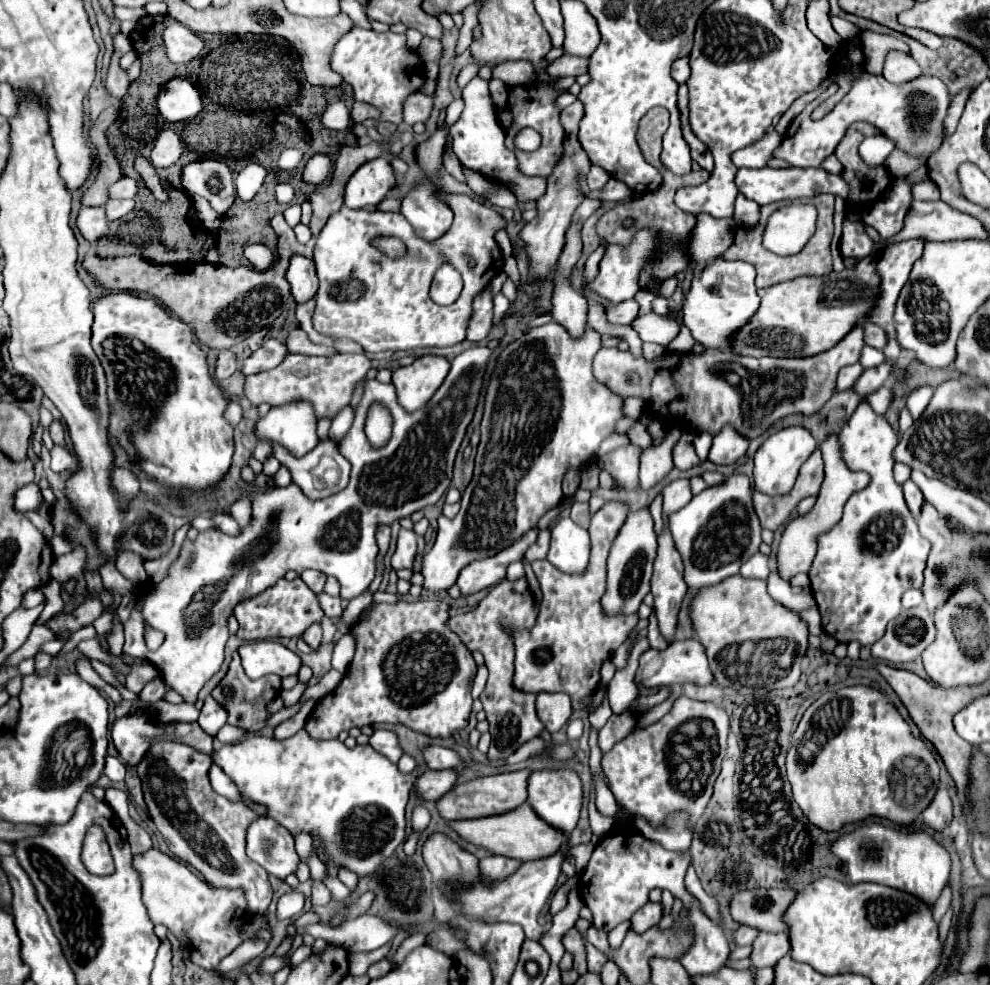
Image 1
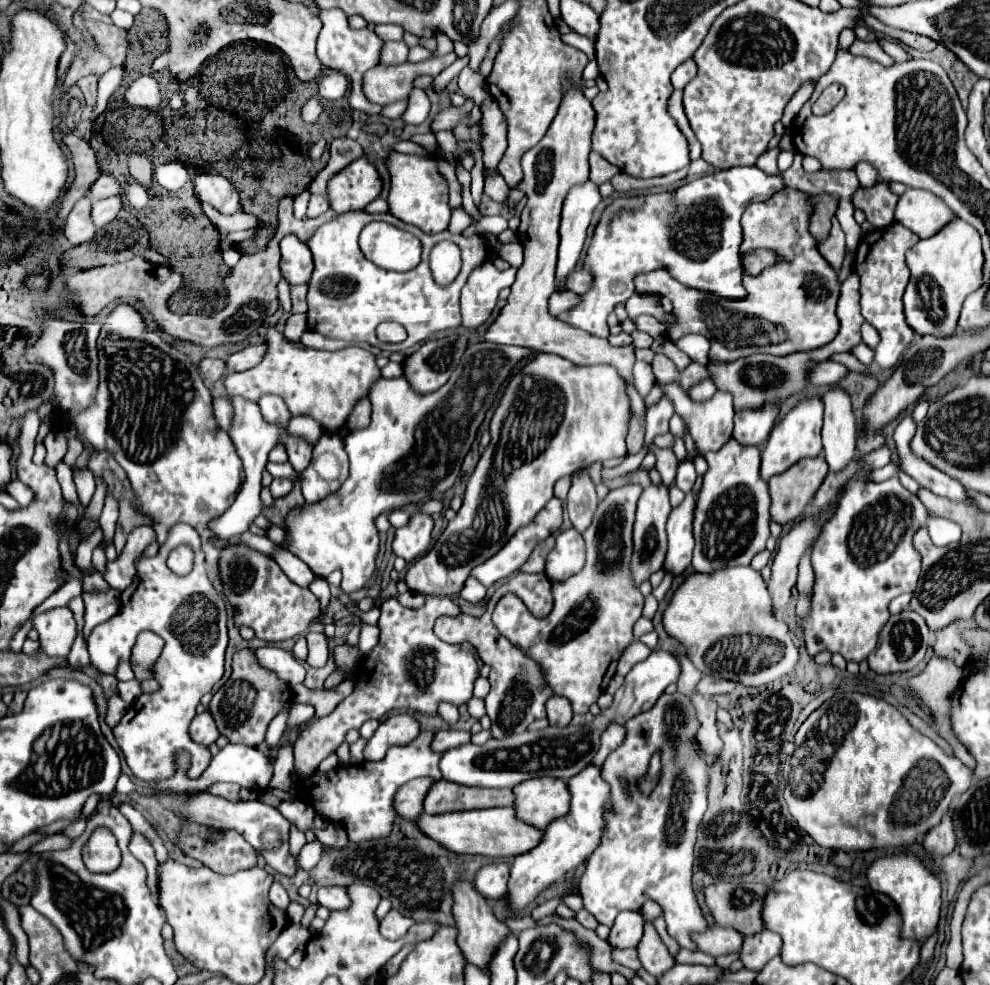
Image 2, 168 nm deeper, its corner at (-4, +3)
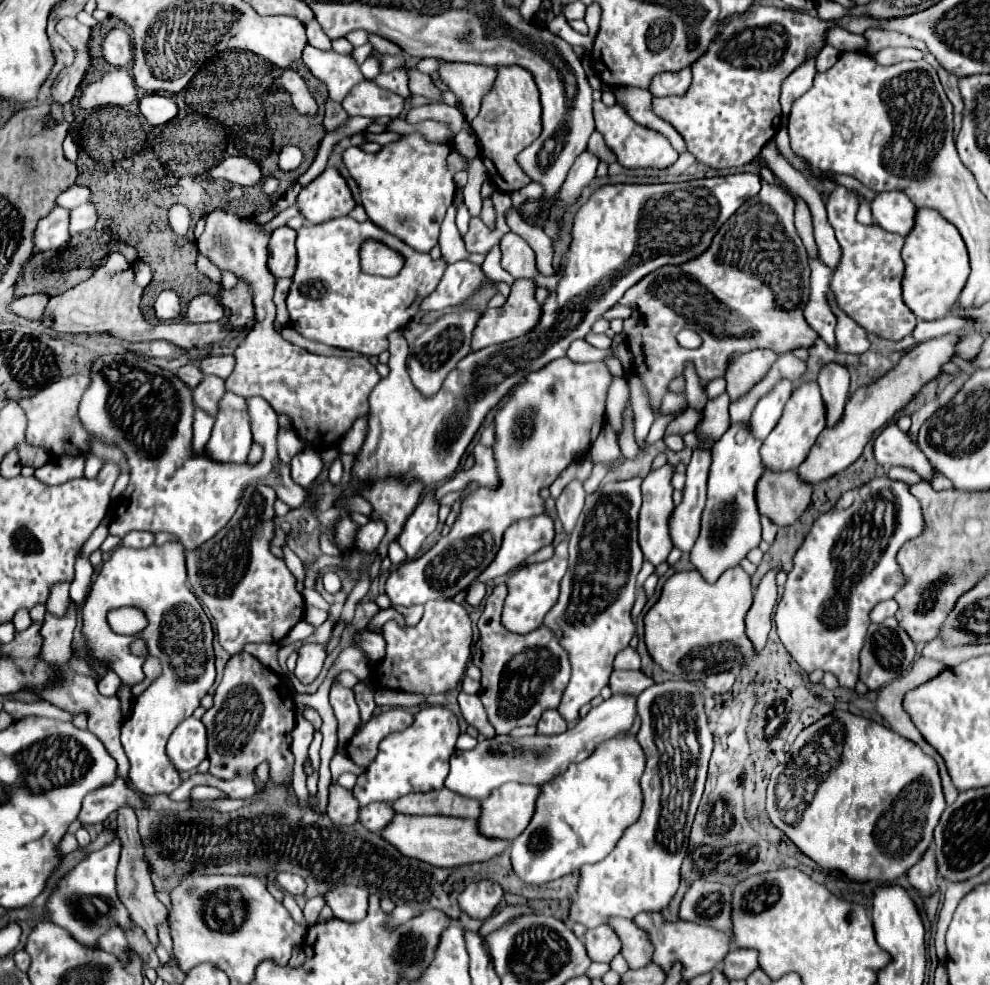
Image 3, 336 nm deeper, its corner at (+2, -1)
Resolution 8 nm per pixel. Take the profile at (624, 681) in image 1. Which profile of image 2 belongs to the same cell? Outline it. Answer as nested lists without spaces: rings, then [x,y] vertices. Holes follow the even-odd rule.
[[[679,691],[661,695],[653,709],[637,715],[625,729],[627,737],[623,745],[603,763],[605,779],[611,783],[613,809],[605,815],[609,821],[605,841],[597,853],[589,857],[585,871],[579,877],[579,895],[583,907],[607,927],[613,925],[621,911],[639,911],[647,899],[653,899],[665,913],[669,935],[673,935],[683,949],[697,951],[689,935],[703,933],[707,921],[691,889],[691,867],[697,825],[707,809],[709,763],[695,739],[699,729],[695,707],[691,697]],[[655,753],[661,755],[661,777],[653,791],[645,795],[637,783],[645,777],[651,755]],[[621,779],[629,783],[629,793],[623,791]]]

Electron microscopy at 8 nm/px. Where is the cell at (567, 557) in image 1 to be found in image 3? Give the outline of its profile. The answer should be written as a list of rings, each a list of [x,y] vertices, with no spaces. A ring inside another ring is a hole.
[[[567,539],[555,547],[555,555],[551,559],[533,563],[533,565],[523,565],[521,569],[517,569],[507,579],[509,595],[505,599],[505,607],[503,607],[503,615],[501,615],[503,625],[509,631],[521,633],[521,635],[541,627],[543,617],[547,615],[547,611],[555,605],[555,599],[559,597],[559,581],[565,575],[565,571],[567,571]]]

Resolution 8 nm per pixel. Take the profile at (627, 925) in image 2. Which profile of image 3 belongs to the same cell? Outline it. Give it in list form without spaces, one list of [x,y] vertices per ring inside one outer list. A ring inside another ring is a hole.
[[[601,925],[599,929],[589,929],[585,933],[585,947],[587,955],[593,961],[605,961],[605,963],[609,963],[621,949],[619,937],[615,937],[615,931],[609,925]]]

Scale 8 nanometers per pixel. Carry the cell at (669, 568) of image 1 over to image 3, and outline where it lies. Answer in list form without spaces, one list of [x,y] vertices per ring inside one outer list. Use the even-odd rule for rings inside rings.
[[[693,451],[691,463],[687,465],[687,481],[683,489],[683,501],[673,509],[669,521],[669,533],[673,547],[689,553],[699,535],[701,511],[705,507],[705,483],[711,465],[709,451]]]

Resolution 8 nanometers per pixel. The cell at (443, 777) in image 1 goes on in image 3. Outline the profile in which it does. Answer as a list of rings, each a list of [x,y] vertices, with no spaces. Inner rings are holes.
[[[387,801],[371,803],[359,811],[359,823],[375,833],[383,831],[385,825],[391,821],[391,817],[395,817],[395,809]]]

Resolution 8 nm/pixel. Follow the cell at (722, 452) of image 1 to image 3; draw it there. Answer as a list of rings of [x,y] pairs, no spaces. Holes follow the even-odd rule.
[[[781,381],[775,385],[775,389],[761,397],[751,413],[751,419],[749,419],[749,429],[751,429],[751,435],[757,437],[757,439],[765,439],[773,425],[779,421],[781,413],[783,413],[783,407],[787,403],[787,399],[791,397],[793,393],[793,385],[789,381]]]

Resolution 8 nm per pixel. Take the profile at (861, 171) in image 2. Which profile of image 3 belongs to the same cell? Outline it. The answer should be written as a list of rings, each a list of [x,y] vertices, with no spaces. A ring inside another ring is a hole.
[[[833,193],[827,197],[829,223],[835,229],[837,241],[843,249],[841,263],[833,275],[831,289],[835,293],[839,309],[843,309],[853,321],[857,321],[867,333],[881,339],[901,341],[915,329],[915,315],[905,307],[901,299],[903,277],[903,237],[885,231],[881,225],[861,225],[855,221],[859,201],[847,193]]]

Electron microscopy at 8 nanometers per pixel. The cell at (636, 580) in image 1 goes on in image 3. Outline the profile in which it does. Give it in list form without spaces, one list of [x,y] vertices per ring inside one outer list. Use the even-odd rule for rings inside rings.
[[[663,465],[661,469],[655,469],[651,471],[645,479],[643,479],[643,485],[641,485],[641,491],[643,491],[643,507],[639,511],[639,547],[645,555],[645,559],[649,563],[653,563],[655,567],[659,563],[663,563],[667,559],[667,555],[671,553],[673,545],[671,545],[671,539],[669,539],[669,531],[667,531],[667,519],[673,511],[673,499],[671,499],[671,493],[673,493],[673,487],[671,487],[671,475],[673,475],[673,467],[671,465]]]

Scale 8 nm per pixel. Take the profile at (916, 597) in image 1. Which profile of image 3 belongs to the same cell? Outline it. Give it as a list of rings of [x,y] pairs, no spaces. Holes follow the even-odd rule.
[[[889,599],[889,601],[881,601],[873,611],[871,611],[871,621],[873,623],[881,623],[881,621],[885,621],[887,617],[891,617],[891,615],[895,615],[897,613],[897,601],[895,599]]]

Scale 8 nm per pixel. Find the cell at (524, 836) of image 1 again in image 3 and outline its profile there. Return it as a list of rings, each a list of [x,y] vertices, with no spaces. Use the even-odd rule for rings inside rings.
[[[395,815],[393,821],[381,831],[381,835],[395,845],[403,855],[431,863],[435,867],[459,867],[467,863],[483,863],[509,847],[507,839],[491,839],[481,835],[479,821],[467,821],[459,817],[419,817],[419,815]]]

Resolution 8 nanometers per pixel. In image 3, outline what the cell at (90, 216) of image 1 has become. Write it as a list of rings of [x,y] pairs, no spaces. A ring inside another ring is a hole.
[[[55,207],[47,217],[43,217],[35,229],[35,249],[55,251],[67,245],[69,233],[69,209]]]

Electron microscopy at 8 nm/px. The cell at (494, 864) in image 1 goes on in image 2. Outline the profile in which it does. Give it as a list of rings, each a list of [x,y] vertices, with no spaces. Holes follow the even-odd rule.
[[[491,863],[477,871],[477,885],[475,889],[487,899],[497,901],[507,895],[507,879],[509,879],[509,865],[505,863]]]

